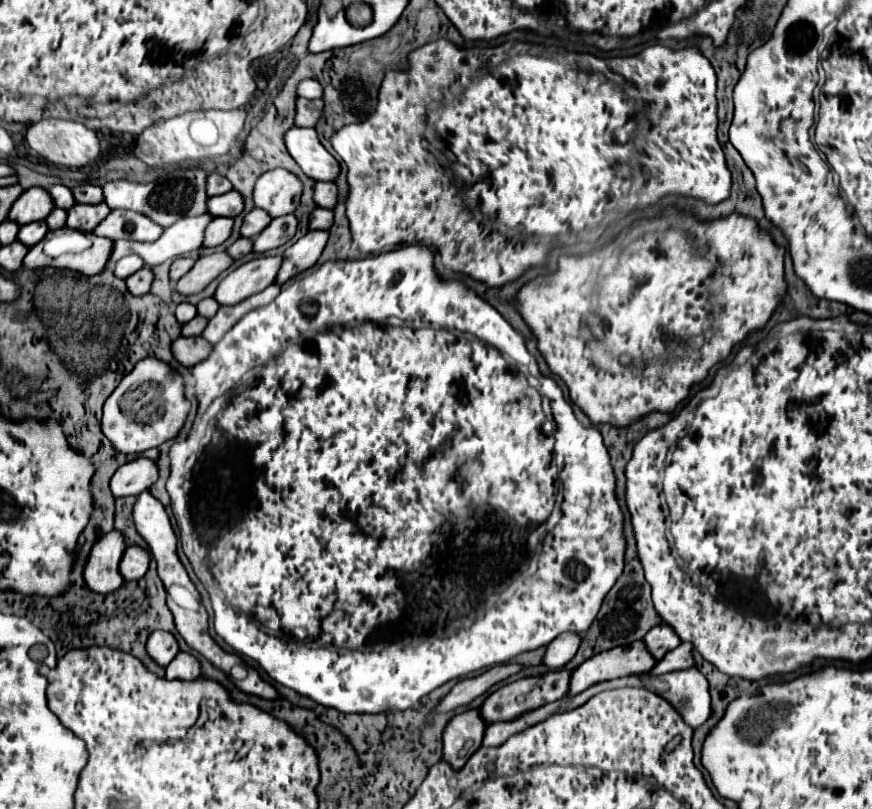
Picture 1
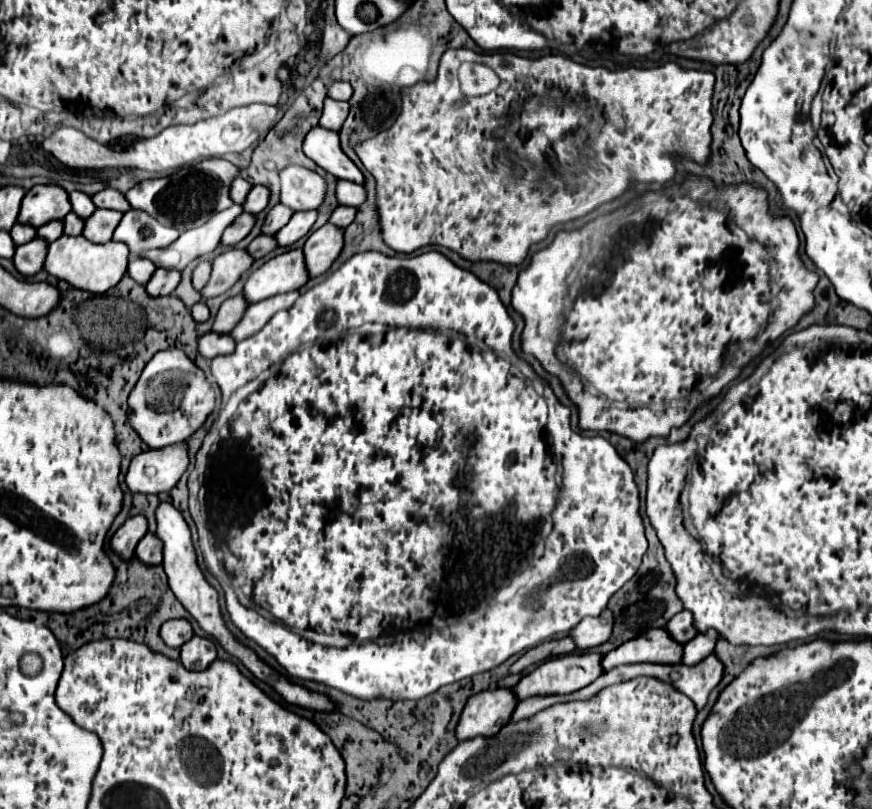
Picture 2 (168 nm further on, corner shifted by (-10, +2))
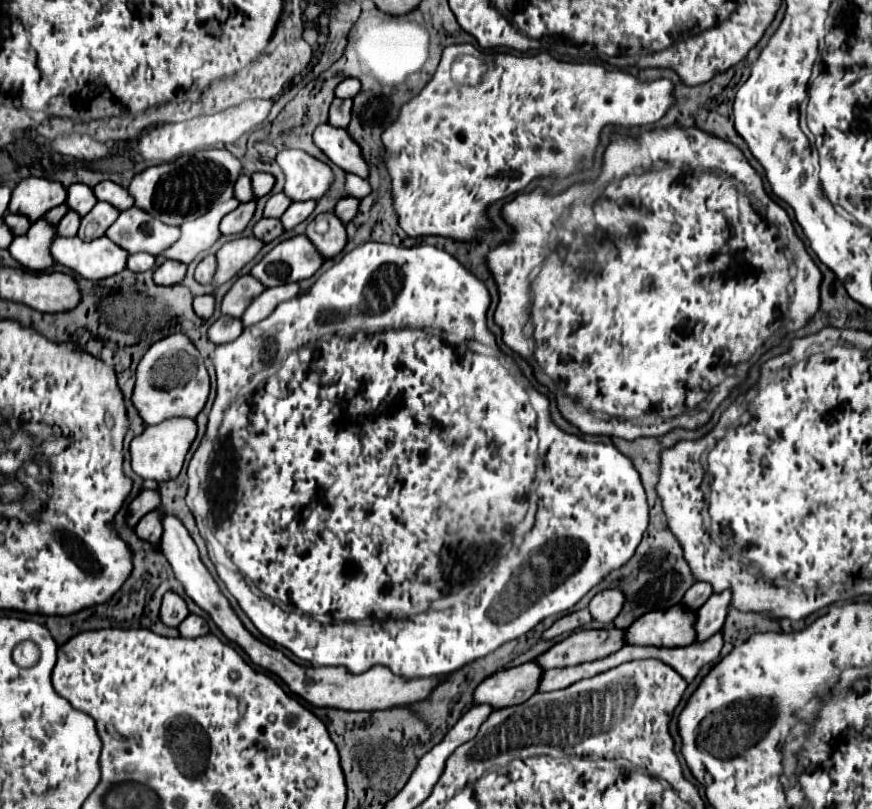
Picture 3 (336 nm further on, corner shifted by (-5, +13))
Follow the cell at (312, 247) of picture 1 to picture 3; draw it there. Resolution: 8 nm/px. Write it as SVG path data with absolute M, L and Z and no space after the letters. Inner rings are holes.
M334 212L318 214L306 228L306 236L324 258L334 258L346 246L346 226Z

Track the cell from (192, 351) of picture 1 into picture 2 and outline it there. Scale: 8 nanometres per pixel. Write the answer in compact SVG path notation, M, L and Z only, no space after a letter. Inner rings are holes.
M207 333L199 337L199 353L205 359L213 359L217 355L229 355L235 351L235 341L231 335L219 335L219 333Z

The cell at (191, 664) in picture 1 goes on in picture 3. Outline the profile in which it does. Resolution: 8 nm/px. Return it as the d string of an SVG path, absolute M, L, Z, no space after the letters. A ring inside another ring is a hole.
M188 614L184 618L184 622L178 626L180 636L184 638L198 638L198 636L206 636L208 634L208 624L204 618L196 616L196 614Z

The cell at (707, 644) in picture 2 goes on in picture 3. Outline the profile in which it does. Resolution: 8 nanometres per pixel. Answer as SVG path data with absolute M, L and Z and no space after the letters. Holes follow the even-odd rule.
M724 590L718 594L712 594L704 606L700 606L698 610L698 620L696 620L696 634L698 634L698 642L710 638L712 634L720 632L728 614L732 602L732 592Z

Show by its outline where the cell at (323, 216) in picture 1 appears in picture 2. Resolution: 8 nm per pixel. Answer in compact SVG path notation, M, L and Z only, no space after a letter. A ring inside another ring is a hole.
M339 205L339 207L331 213L329 223L335 225L335 227L339 227L339 229L345 229L345 227L355 219L355 213L357 213L355 207L343 207L343 205Z

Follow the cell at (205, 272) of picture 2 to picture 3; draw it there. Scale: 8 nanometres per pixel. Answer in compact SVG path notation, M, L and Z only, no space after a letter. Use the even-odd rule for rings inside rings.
M206 256L206 258L198 264L194 276L196 276L196 282L200 282L200 284L210 284L212 278L214 278L214 274L216 274L216 258L214 258L214 256Z

